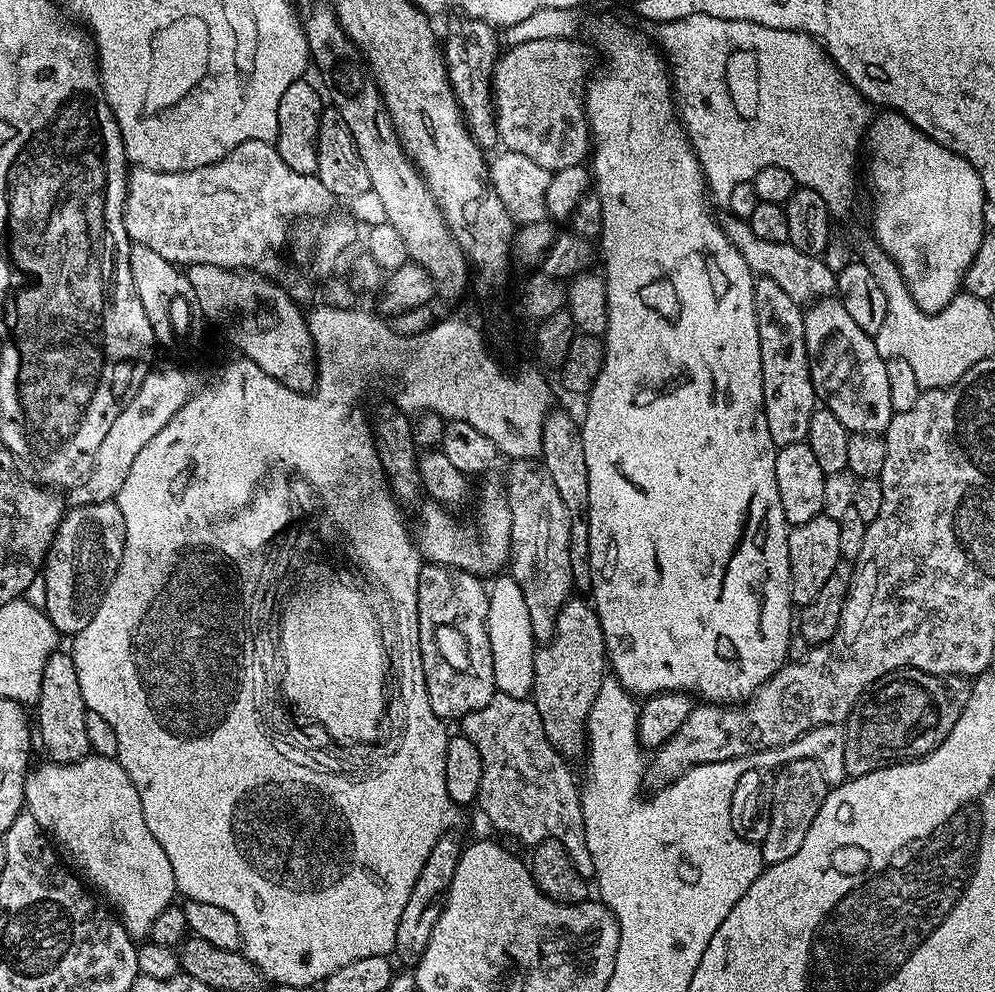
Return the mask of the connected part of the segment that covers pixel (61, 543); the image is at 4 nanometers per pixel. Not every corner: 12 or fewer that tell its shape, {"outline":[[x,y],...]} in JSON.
{"outline":[[115,500],[67,509],[42,569],[60,634],[94,618],[124,553]]}

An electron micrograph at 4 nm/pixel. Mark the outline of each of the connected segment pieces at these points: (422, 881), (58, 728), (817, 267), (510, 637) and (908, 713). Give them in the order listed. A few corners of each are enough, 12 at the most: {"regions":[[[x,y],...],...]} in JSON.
{"regions":[[[438,838],[402,918],[394,956],[420,963],[442,918],[462,851]],[[71,651],[45,662],[34,720],[53,764],[90,755]],[[747,220],[718,223],[757,277],[807,306],[835,293],[836,273],[789,243],[765,242]],[[510,574],[488,588],[497,692],[532,695],[538,642],[522,586]],[[900,668],[843,725],[846,777],[927,756],[965,677]]]}

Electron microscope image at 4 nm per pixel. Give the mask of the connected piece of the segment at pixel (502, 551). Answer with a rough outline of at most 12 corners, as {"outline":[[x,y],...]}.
{"outline":[[503,495],[480,504],[476,528],[431,506],[414,528],[425,561],[492,578],[512,554]]}

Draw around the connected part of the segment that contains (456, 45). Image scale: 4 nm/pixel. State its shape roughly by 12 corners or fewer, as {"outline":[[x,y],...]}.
{"outline":[[452,19],[449,86],[481,148],[500,144],[492,71],[502,44],[481,20]]}

